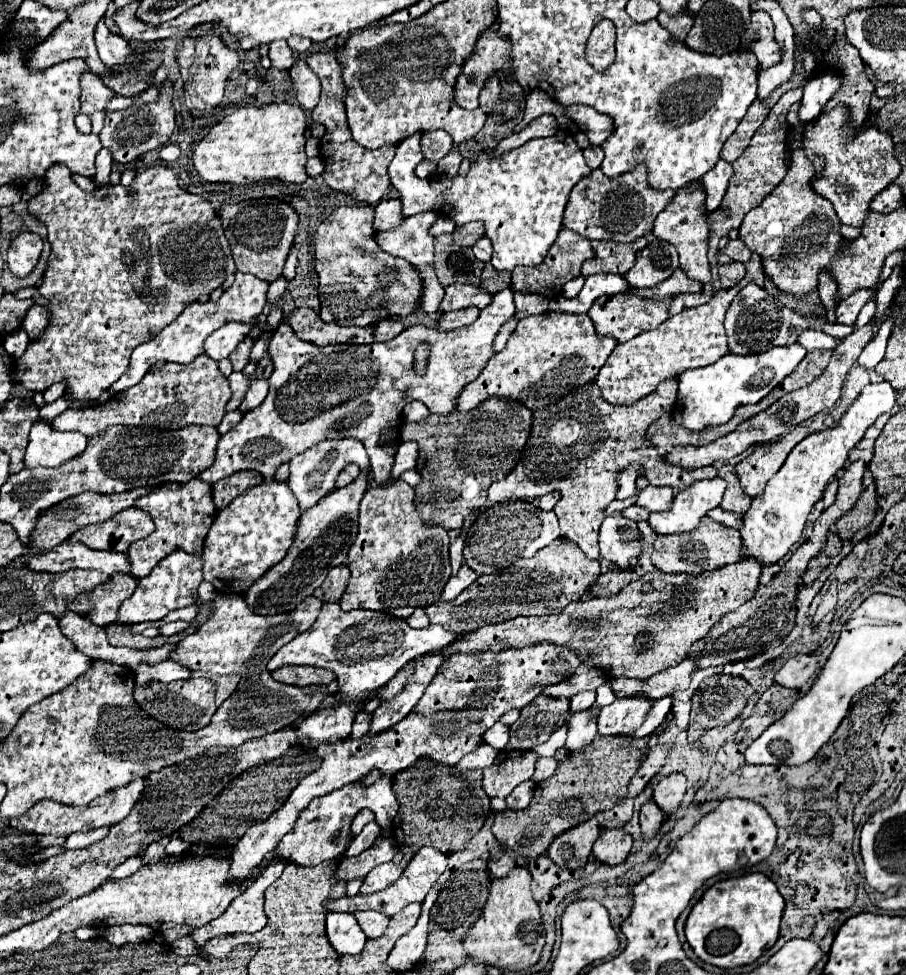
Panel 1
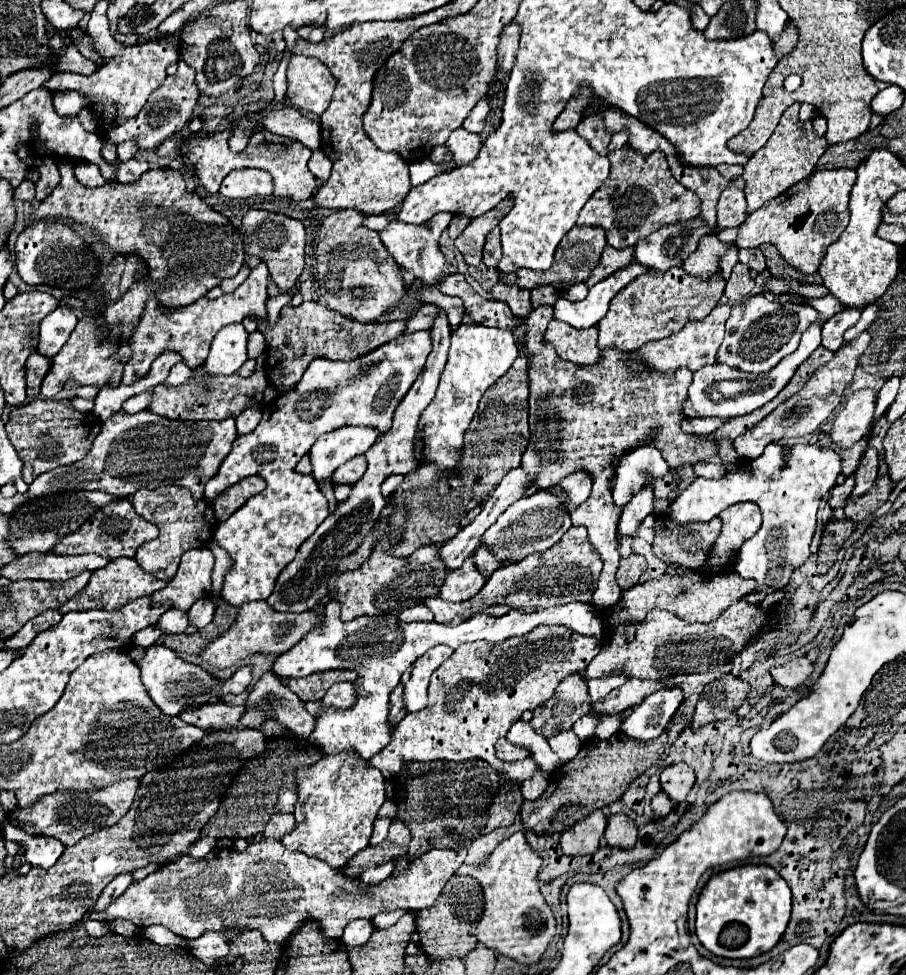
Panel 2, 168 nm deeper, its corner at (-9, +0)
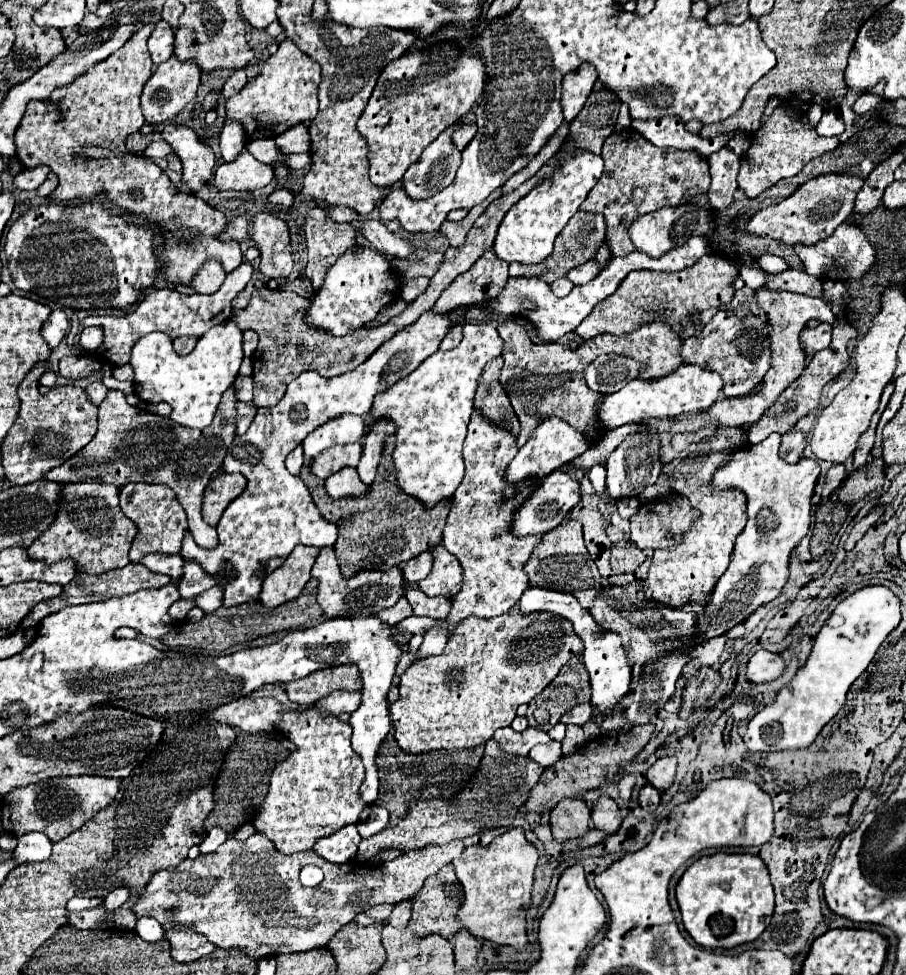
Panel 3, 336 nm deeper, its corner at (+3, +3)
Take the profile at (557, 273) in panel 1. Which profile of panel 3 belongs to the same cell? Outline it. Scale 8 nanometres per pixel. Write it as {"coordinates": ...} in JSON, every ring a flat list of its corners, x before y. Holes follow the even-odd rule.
{"coordinates":[[578,211,568,223,566,227,560,231,560,235,556,237,554,243,554,251,538,265,522,265,522,263,510,263,510,277,518,279,518,277,538,277,546,283,554,283,560,277,566,277,566,273,578,265,582,265,588,259,594,259,600,243,604,241,604,217,596,215,596,213,586,213,586,211]]}

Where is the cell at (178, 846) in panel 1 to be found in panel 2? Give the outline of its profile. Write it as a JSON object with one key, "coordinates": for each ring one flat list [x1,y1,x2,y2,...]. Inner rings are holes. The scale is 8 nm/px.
{"coordinates":[[200,838,200,840,194,844,194,848,190,850,190,856,192,856,192,858,204,858,206,854,212,852,214,846,216,846,216,840,214,840,214,838]]}

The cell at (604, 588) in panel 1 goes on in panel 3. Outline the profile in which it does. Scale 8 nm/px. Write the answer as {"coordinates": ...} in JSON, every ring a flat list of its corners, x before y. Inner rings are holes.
{"coordinates":[[618,541,610,547,610,565,614,573,632,573,638,565,642,565,646,553,638,549,630,541]]}

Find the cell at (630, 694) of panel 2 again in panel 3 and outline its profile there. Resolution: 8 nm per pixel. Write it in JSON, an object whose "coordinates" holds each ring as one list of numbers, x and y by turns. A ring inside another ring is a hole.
{"coordinates":[[580,703,574,709,570,709,568,713,564,713,562,723,574,723,574,725,584,725,590,721,590,717,594,715,594,705,592,703]]}

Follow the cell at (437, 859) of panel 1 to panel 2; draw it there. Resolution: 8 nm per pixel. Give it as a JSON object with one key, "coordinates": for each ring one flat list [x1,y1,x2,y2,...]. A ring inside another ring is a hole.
{"coordinates":[[260,840,260,842,248,844,244,852,220,848,220,850,212,850,206,858,180,856,176,862,162,866,154,874,148,874,142,882,130,884,130,888,120,898,116,898,116,902,112,902,104,912,90,910,88,914,84,914,82,922,78,922,76,926,84,926,86,918,102,920,102,922,122,918,122,920,134,922,140,928,162,924,186,940,200,938,204,932,222,932,226,942,236,940,242,932,258,930,264,936,264,940,286,946,288,938,304,922,314,920,318,922,320,932,326,938,340,940,346,924,356,918,374,918,380,912,396,910,396,908,418,912,422,908,432,906,436,898,440,896,444,884,454,876,454,872,464,862,464,858,466,858,466,848,460,848,460,850,432,848,424,852,422,856,418,856,416,860,412,860,408,868,402,870,398,876,388,876,386,880,378,884,364,884,358,878,346,878,344,870,330,868,330,864,318,858,310,858,310,856,304,856,302,852,288,850,278,840]]}

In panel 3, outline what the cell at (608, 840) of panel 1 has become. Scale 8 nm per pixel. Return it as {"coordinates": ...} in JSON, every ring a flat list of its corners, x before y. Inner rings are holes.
{"coordinates":[[600,797,592,807,592,823,606,835,616,833,622,823,622,815,616,801,612,801,610,797]]}

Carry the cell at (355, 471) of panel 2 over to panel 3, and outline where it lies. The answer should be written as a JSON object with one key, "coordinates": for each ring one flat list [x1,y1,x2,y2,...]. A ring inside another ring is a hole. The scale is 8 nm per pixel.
{"coordinates":[[334,445,334,449,326,449,318,461,312,461,312,473,320,479,328,479,332,473,340,471,342,467,356,467,362,457,362,445]]}

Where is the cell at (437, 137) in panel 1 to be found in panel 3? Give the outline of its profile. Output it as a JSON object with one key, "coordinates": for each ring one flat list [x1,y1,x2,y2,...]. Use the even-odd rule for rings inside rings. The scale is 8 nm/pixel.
{"coordinates":[[462,123,456,131,454,131,454,135,452,135,452,141,454,141,454,145,462,151,472,139,474,139,474,135,476,135,476,125,468,125,468,123]]}

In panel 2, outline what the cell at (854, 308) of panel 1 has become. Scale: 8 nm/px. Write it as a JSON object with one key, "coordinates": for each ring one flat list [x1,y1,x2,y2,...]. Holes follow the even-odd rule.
{"coordinates":[[846,308,844,312,832,316,824,328,822,328,822,346,836,352,844,344,844,330,848,330,852,324,856,324,860,318,860,312,856,308]]}

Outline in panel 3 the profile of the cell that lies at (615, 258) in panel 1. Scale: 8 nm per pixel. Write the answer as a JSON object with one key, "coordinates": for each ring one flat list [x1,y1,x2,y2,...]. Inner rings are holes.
{"coordinates":[[590,259,590,261,586,261,584,265,572,269,572,271,568,273,568,279,570,279,574,285,584,285,584,283,592,281,598,273,600,273,598,261,596,261,596,259]]}

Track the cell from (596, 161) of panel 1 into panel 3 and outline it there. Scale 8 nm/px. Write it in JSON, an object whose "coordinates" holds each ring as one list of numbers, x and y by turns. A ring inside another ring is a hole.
{"coordinates":[[621,104,618,115,618,121,616,121,616,125,614,125,614,133,620,133,622,129,626,129,626,127,630,127,630,121,632,121,632,119,630,119,628,105]]}

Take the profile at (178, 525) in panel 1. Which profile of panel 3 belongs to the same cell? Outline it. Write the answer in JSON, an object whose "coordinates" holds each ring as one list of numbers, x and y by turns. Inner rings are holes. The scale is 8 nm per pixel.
{"coordinates":[[148,483,124,485,120,489,120,509,138,527,138,535,130,549,130,563,138,563,144,555,150,553,162,553,162,555,180,553,180,545,188,529,188,523,182,505,178,503,174,491,168,489,168,485,148,485]]}

